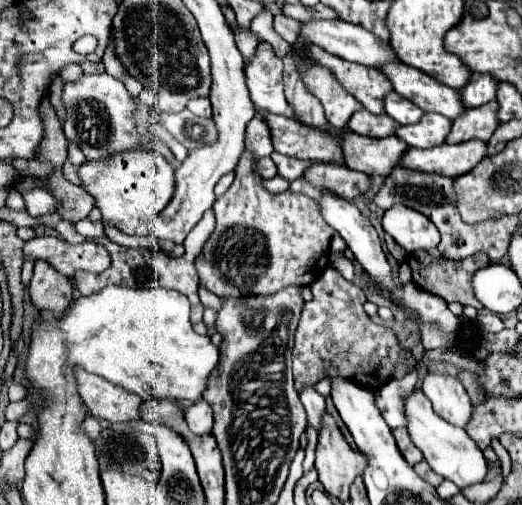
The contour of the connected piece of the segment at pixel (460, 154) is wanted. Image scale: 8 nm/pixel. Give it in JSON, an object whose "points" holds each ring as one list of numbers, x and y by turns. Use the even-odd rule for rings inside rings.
{"points":[[469,140,463,144,443,144,427,150,407,150,401,166,421,170,421,172,435,172,449,178,459,178,473,170,479,160,487,156,487,142]]}

